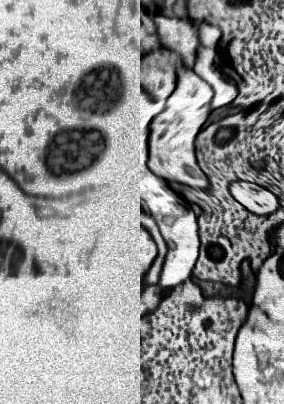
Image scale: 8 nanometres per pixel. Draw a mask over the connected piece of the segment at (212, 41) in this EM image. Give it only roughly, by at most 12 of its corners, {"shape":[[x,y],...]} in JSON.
{"shape":[[195,21],[203,45],[212,47],[221,38],[221,29],[207,21]]}

